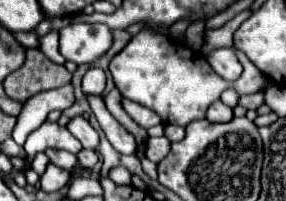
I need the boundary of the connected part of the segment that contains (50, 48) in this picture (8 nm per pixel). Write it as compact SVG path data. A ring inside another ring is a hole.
M49 31L45 37L41 37L39 39L39 49L43 51L43 55L47 57L47 59L51 59L53 63L63 63L65 59L61 57L61 53L59 53L59 33L57 31Z

